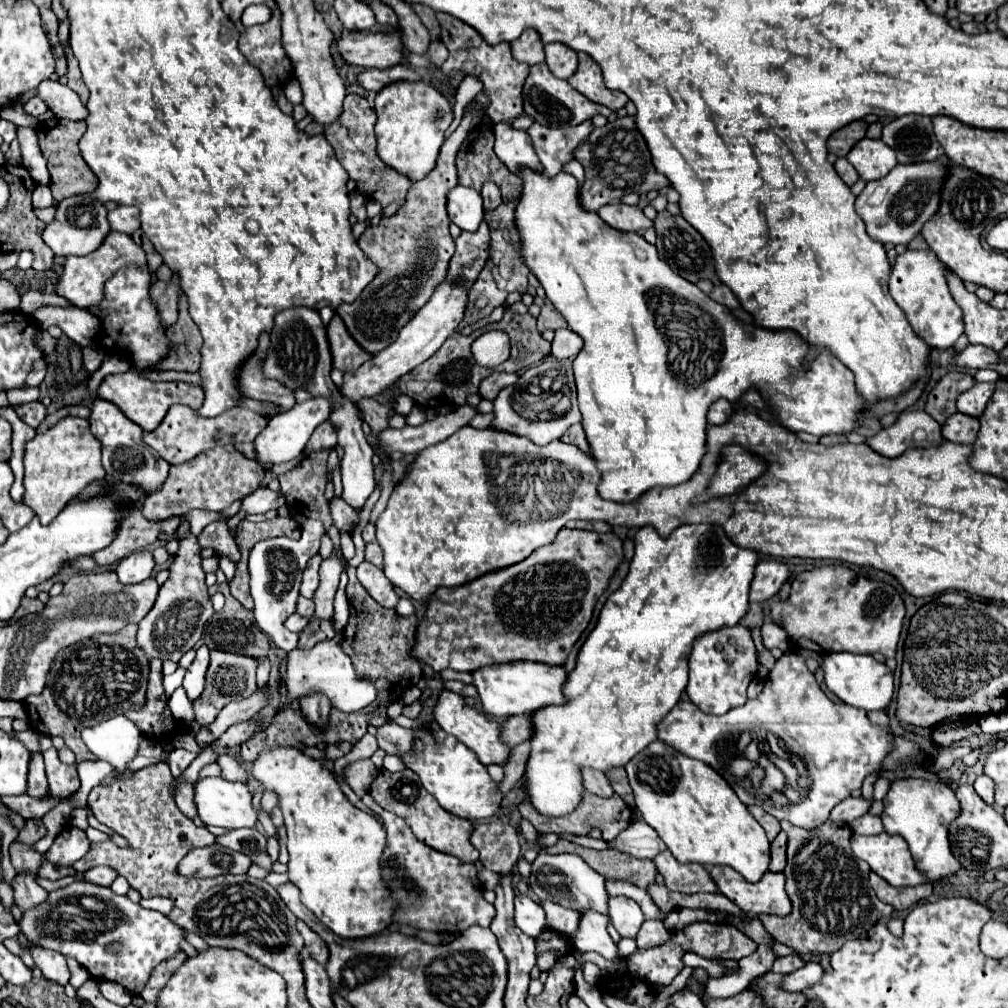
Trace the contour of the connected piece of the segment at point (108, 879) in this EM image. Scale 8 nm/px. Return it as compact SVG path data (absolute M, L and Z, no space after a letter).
M93 867L85 873L85 881L95 883L95 885L103 885L103 887L109 887L115 877L117 877L117 873L111 867Z

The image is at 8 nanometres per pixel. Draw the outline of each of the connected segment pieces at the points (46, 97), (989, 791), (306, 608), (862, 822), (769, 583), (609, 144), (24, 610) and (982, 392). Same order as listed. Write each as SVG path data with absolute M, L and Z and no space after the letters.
M45 79L37 85L37 95L47 103L47 107L59 117L59 119L85 119L87 109L79 101L79 95L71 91L67 85L61 85L59 81Z
M979 775L979 777L975 779L973 787L975 787L977 795L979 795L985 803L993 805L993 781L991 781L987 775Z
M299 597L295 613L299 613L301 617L307 617L307 619L311 619L311 617L313 617L313 611L315 611L315 605L313 605L313 601L311 601L311 599L305 599L305 597Z
M867 813L861 819L855 819L853 823L849 823L849 829L857 835L879 835L883 831L883 825L879 817Z
M759 561L755 567L755 577L751 581L751 591L749 591L749 601L763 603L769 597L777 595L781 585L789 579L789 569L785 563L779 561Z
M625 115L619 117L605 127L597 127L591 131L589 139L575 151L575 159L585 167L585 183L581 185L581 205L589 211L597 211L601 205L617 203L627 193L647 193L659 191L669 185L667 177L661 175L653 161L649 147L635 127L635 117Z
M23 597L21 599L21 605L19 605L19 609L17 609L17 613L7 621L7 623L13 623L17 617L23 617L23 615L27 615L27 613L37 613L37 611L41 611L43 609L43 603L35 597L35 599L29 599L29 597Z
M975 383L971 389L967 389L959 395L957 409L961 413L981 417L985 411L985 405L993 393L995 393L995 383Z

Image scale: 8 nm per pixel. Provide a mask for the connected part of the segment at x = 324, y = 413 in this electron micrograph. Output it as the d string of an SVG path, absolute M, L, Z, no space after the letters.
M309 399L305 403L299 403L295 407L291 407L289 411L283 411L279 415L275 415L273 419L269 419L267 427L255 437L253 445L255 445L255 461L265 467L265 465L273 465L273 463L285 463L285 461L291 461L291 459L297 459L303 449L305 449L305 443L309 441L309 435L313 433L313 429L327 421L329 417L329 411L331 411L331 403L327 399Z

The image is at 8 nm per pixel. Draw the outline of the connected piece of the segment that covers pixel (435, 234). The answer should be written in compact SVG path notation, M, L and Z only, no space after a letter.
M479 93L475 101L477 109L465 111L461 125L443 143L435 171L423 181L411 185L405 205L401 205L395 215L383 217L377 227L369 227L359 237L359 247L375 263L377 275L373 283L361 291L359 299L353 303L341 303L341 307L337 307L337 315L345 321L353 339L373 355L397 339L399 329L431 299L437 285L445 279L449 259L455 252L454 240L449 232L447 193L457 185L457 151L465 135L475 127L475 123L481 121L481 109L487 103L483 93Z

